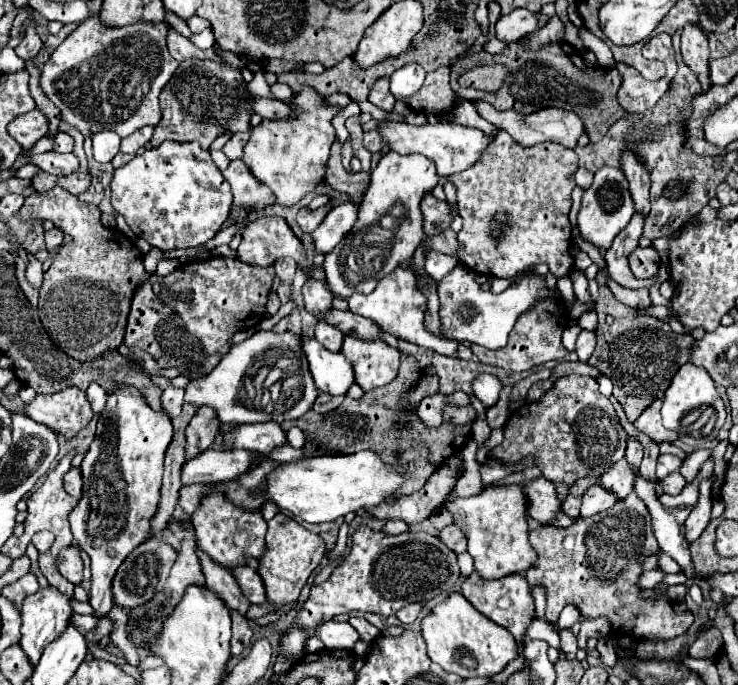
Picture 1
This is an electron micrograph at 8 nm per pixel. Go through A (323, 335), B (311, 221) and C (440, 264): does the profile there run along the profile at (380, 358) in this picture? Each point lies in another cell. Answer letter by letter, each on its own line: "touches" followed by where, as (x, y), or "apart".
A: touches (342, 342)
B: apart
C: apart

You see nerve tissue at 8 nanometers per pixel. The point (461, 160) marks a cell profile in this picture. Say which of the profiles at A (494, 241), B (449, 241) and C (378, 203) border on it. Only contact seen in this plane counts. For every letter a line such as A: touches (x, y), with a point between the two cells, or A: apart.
A: touches (472, 164)
B: apart
C: touches (422, 155)

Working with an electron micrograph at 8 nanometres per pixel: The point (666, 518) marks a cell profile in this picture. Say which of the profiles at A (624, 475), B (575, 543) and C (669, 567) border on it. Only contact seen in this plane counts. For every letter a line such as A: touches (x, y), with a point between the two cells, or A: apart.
A: touches (633, 481)
B: touches (650, 517)
C: touches (671, 558)

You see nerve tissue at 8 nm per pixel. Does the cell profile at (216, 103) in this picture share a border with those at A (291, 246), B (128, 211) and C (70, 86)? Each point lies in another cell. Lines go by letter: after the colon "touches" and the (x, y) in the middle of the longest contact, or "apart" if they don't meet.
A: apart
B: touches (181, 142)
C: touches (161, 91)

